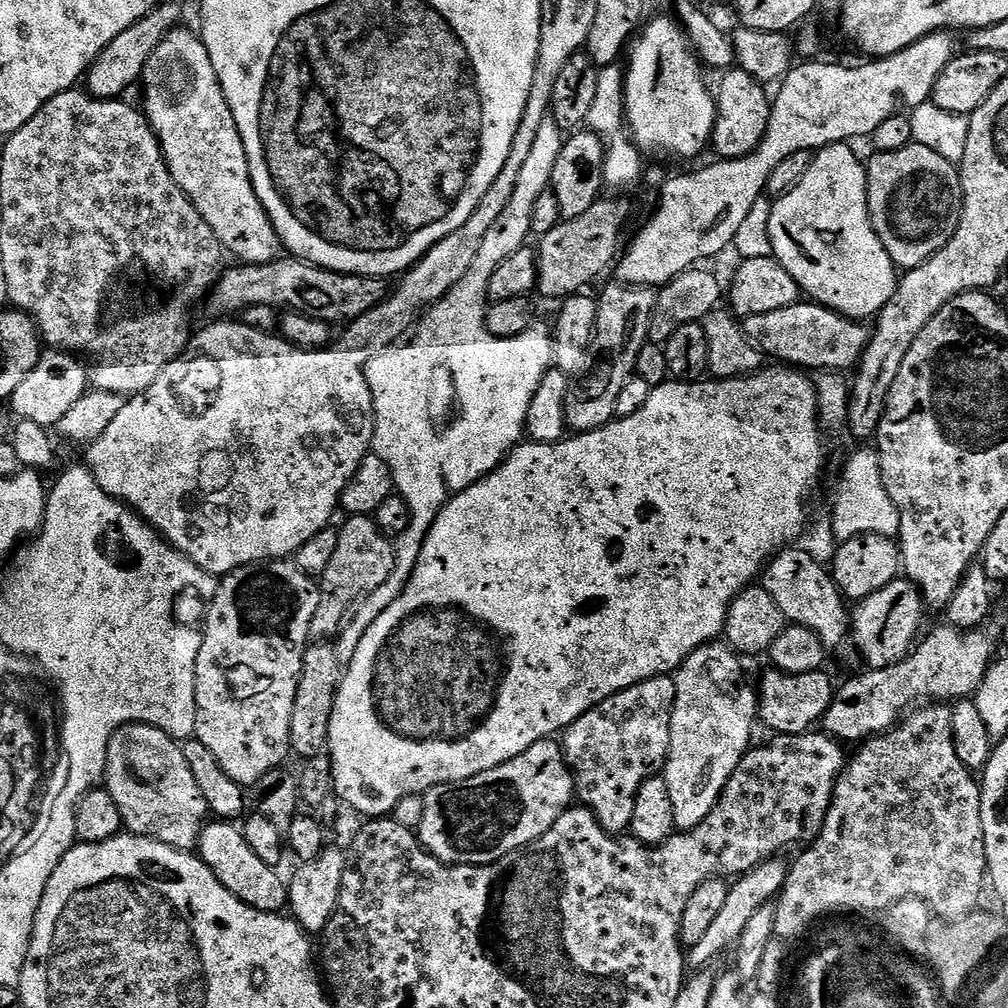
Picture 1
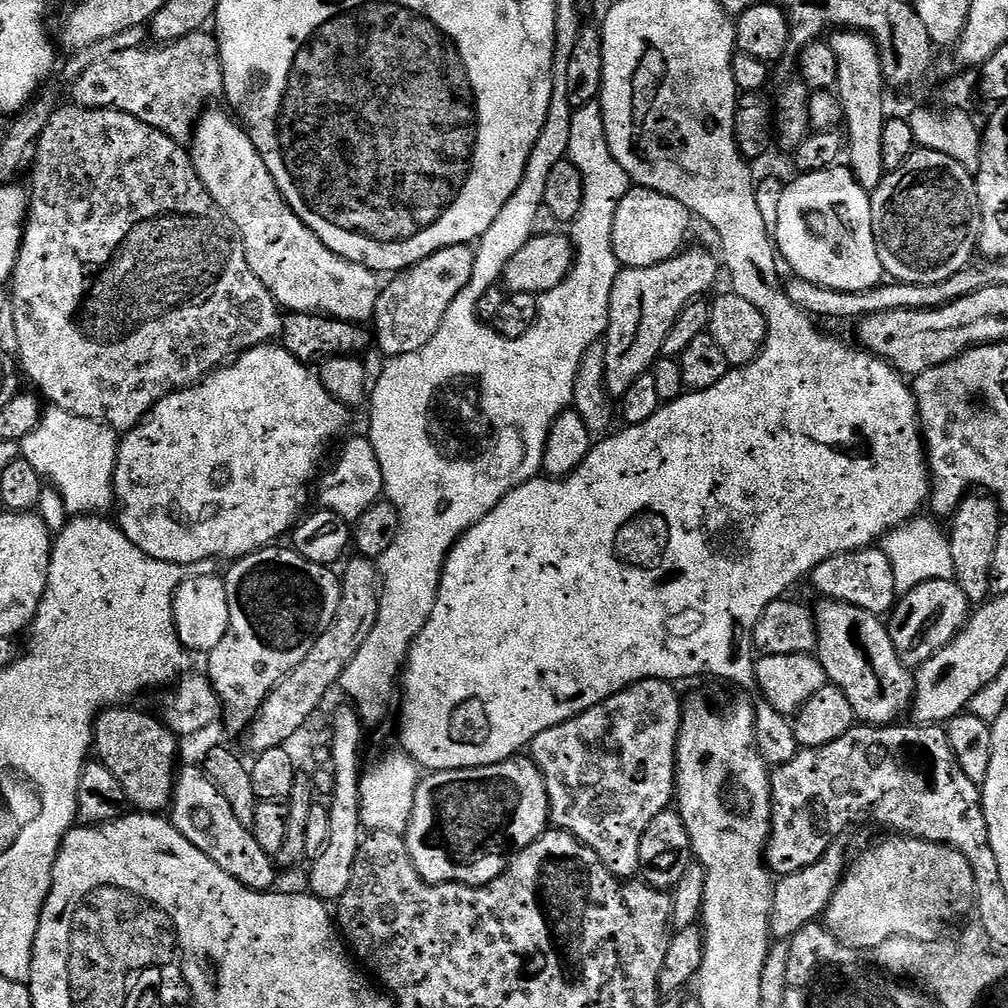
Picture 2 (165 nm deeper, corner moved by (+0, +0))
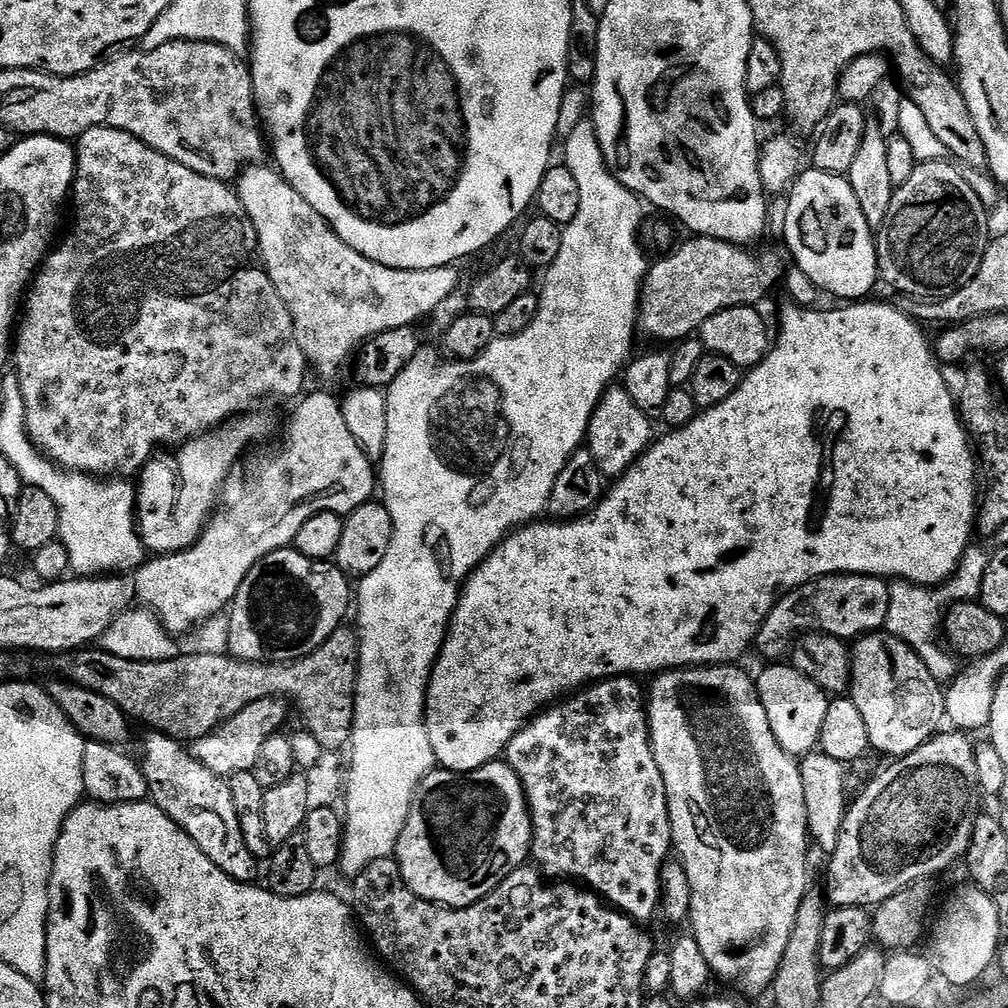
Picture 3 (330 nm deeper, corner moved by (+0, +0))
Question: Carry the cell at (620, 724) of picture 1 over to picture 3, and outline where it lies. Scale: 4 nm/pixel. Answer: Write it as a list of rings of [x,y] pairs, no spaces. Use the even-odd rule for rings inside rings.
[[[614,676],[593,683],[569,695],[563,702],[551,705],[543,714],[529,720],[521,732],[514,734],[514,738],[506,749],[506,762],[514,770],[514,774],[518,774],[528,799],[528,810],[532,814],[530,856],[533,861],[537,860],[535,863],[539,871],[548,878],[567,878],[572,882],[583,882],[616,911],[624,913],[631,920],[645,922],[644,920],[650,919],[652,915],[657,915],[660,906],[660,868],[669,857],[668,852],[670,854],[673,851],[674,845],[672,843],[672,823],[668,813],[668,799],[666,798],[666,782],[662,782],[662,770],[658,770],[658,762],[654,762],[652,743],[648,733],[646,692],[643,687],[640,689],[634,681],[632,676]]]

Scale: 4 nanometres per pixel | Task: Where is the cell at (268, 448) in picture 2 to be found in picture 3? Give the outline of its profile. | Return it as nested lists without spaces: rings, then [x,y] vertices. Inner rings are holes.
[[[244,414],[239,418],[233,418],[223,426],[197,436],[186,444],[179,445],[175,449],[176,456],[157,455],[144,465],[136,488],[136,518],[141,540],[145,549],[152,554],[167,554],[186,550],[202,535],[204,526],[212,518],[221,499],[222,489],[229,483],[233,475],[232,467],[236,459],[247,450],[251,444],[260,444],[272,432],[272,424],[264,416],[257,414]]]

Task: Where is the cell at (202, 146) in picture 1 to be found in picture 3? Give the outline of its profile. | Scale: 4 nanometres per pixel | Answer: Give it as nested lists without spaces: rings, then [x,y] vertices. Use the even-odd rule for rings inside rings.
[[[259,163],[245,168],[235,181],[234,191],[239,196],[242,206],[248,215],[248,220],[256,231],[259,263],[264,271],[267,272],[270,282],[274,282],[278,294],[282,298],[282,302],[286,302],[286,306],[290,310],[290,318],[294,322],[294,338],[298,338],[298,346],[302,346],[304,355],[308,357],[309,365],[314,369],[315,375],[317,372],[324,380],[338,379],[340,371],[344,368],[344,363],[348,360],[348,355],[351,354],[352,356],[358,353],[368,340],[373,339],[376,335],[380,335],[386,330],[413,327],[417,323],[415,320],[420,320],[423,316],[430,315],[435,308],[442,307],[455,294],[456,287],[460,284],[459,267],[449,266],[447,268],[431,268],[430,270],[398,270],[390,266],[375,264],[370,258],[358,254],[358,250],[346,246],[346,242],[342,242],[342,238],[338,238],[338,234],[334,229],[324,221],[322,214],[318,214],[318,210],[314,210],[314,206],[310,206],[310,202],[306,202],[306,198],[302,198],[302,194],[298,194],[298,190],[294,190],[294,186],[290,186],[290,182],[285,180],[275,167],[264,167],[263,163]]]

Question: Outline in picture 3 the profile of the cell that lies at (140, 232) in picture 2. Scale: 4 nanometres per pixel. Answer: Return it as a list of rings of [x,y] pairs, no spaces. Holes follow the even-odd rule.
[[[91,128],[78,137],[74,147],[76,180],[72,183],[70,208],[76,211],[76,221],[72,224],[72,233],[45,256],[27,289],[22,319],[14,336],[14,374],[20,379],[24,395],[28,437],[52,463],[69,472],[86,472],[97,478],[136,478],[144,465],[157,455],[160,449],[156,448],[163,444],[186,444],[241,414],[251,413],[255,409],[252,407],[267,396],[277,396],[280,400],[299,397],[305,391],[304,379],[308,372],[310,376],[310,365],[302,346],[298,346],[298,338],[294,338],[294,322],[286,302],[282,302],[267,272],[254,262],[258,256],[256,231],[239,196],[225,181],[206,178],[190,170],[190,166],[174,162],[126,130]]]

